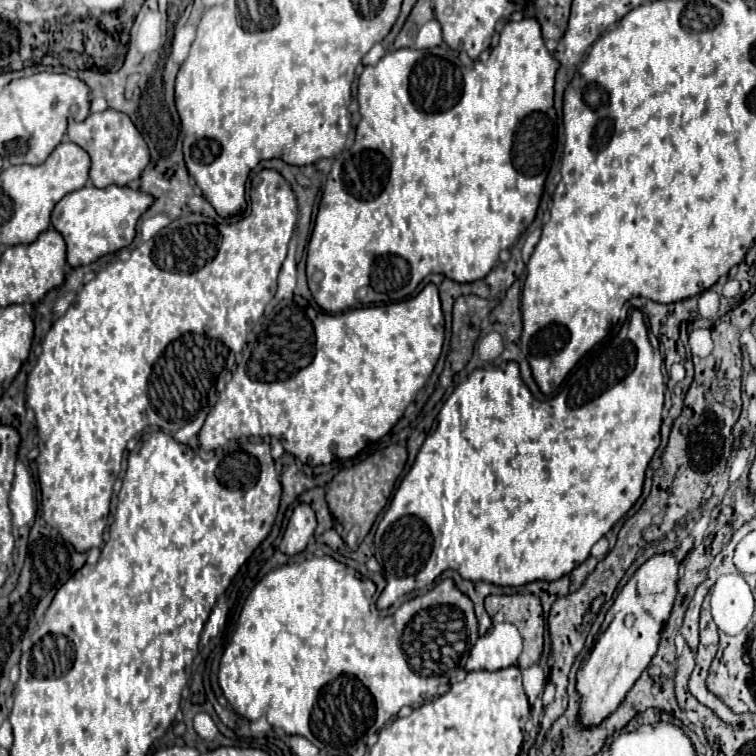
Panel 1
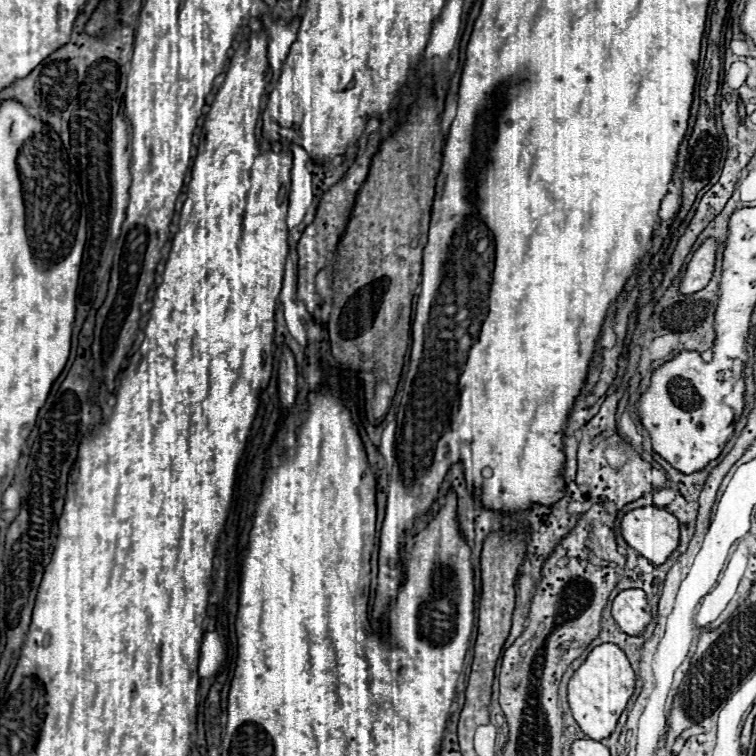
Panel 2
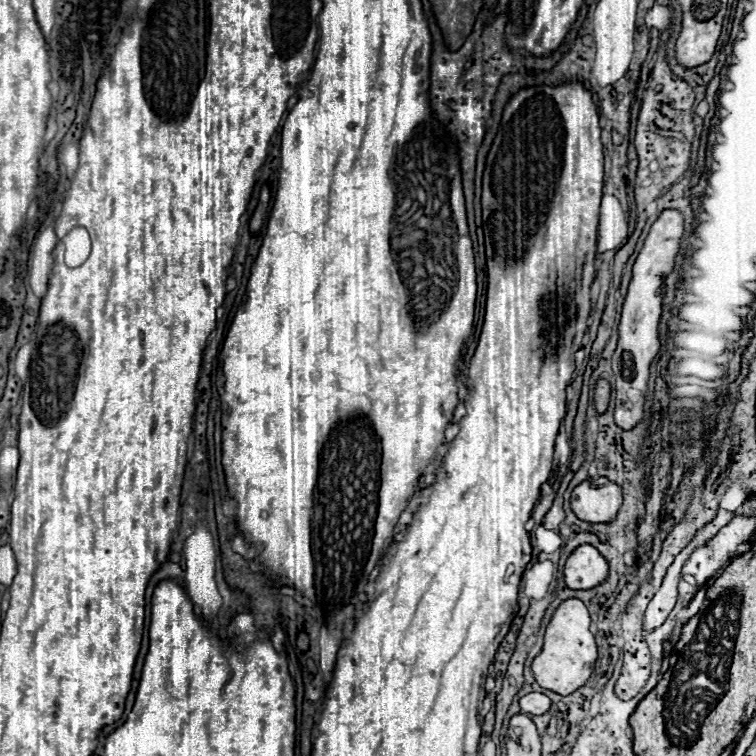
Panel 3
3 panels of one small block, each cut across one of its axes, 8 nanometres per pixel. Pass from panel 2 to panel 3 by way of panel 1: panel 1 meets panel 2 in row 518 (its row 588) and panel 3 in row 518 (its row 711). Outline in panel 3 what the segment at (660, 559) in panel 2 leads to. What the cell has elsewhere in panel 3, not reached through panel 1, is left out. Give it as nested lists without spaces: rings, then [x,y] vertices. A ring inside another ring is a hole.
[[[608,478],[584,480],[572,492],[574,514],[590,524],[612,522],[622,506],[622,488]]]

